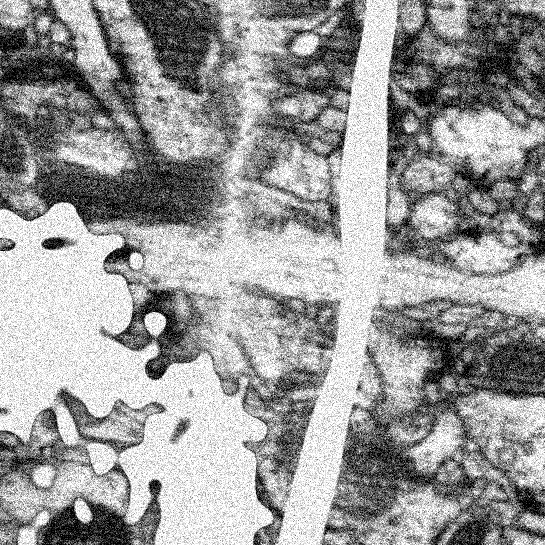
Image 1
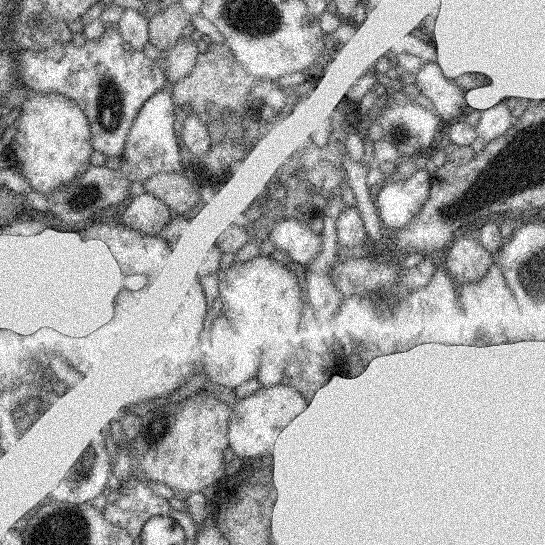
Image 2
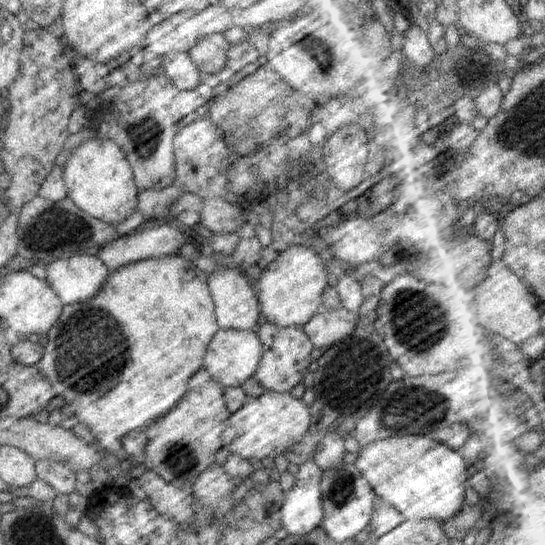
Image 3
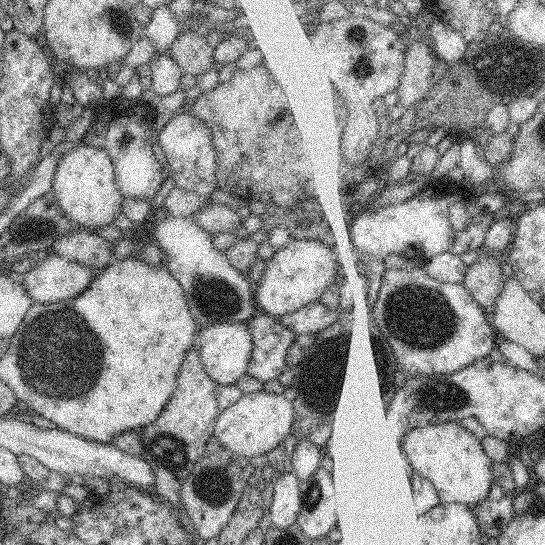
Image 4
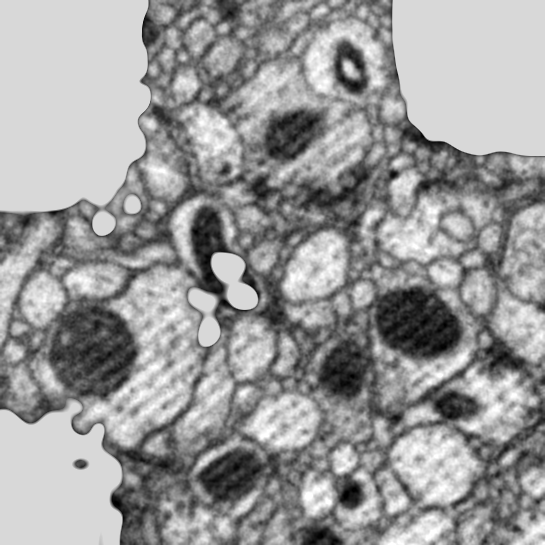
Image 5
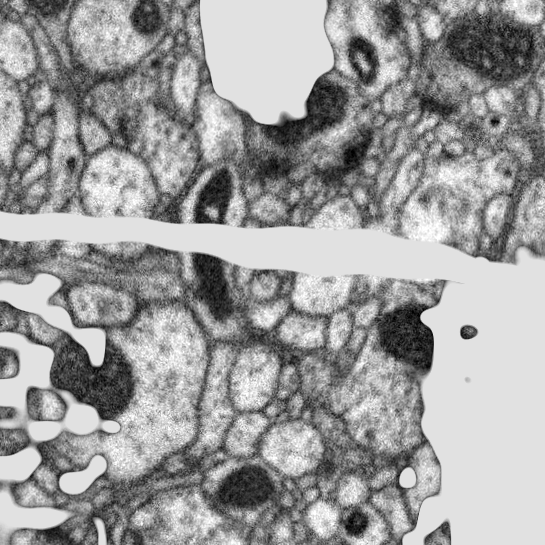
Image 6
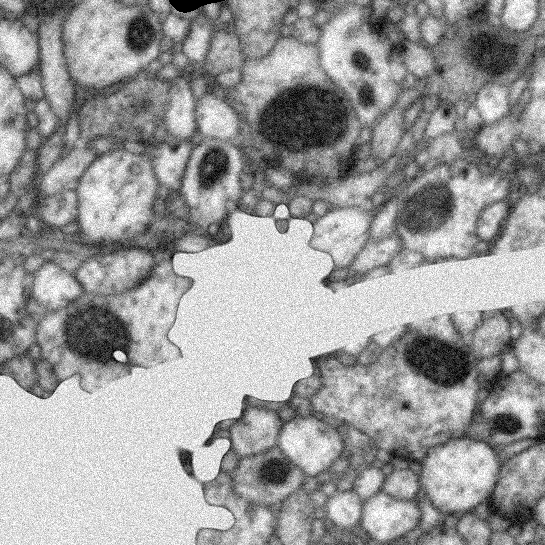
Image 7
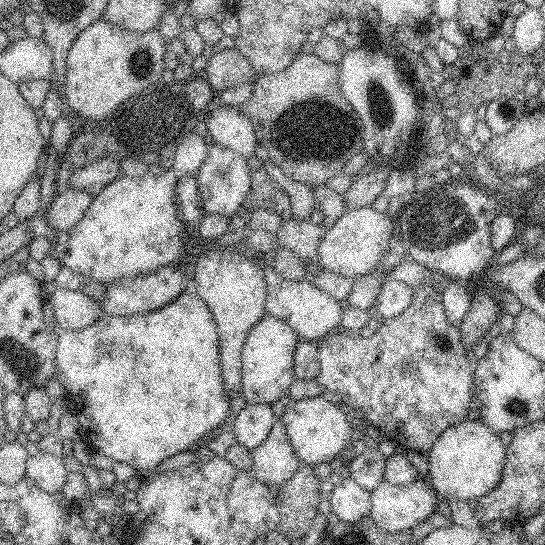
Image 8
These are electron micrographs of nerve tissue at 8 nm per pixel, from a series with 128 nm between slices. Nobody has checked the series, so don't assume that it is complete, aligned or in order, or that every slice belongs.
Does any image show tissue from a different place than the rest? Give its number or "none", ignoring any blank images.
1

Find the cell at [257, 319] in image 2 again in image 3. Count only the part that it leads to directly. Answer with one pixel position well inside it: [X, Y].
[292, 288]

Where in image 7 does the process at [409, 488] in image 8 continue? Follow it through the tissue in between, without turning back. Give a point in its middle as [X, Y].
[389, 519]

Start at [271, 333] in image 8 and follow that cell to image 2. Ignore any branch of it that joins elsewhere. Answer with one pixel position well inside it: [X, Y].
[230, 359]

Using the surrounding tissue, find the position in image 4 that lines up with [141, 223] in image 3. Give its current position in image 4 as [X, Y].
[117, 221]

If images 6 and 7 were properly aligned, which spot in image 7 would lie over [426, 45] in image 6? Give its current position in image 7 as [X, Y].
[417, 50]

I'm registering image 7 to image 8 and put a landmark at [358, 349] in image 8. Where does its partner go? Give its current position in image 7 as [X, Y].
[368, 375]

